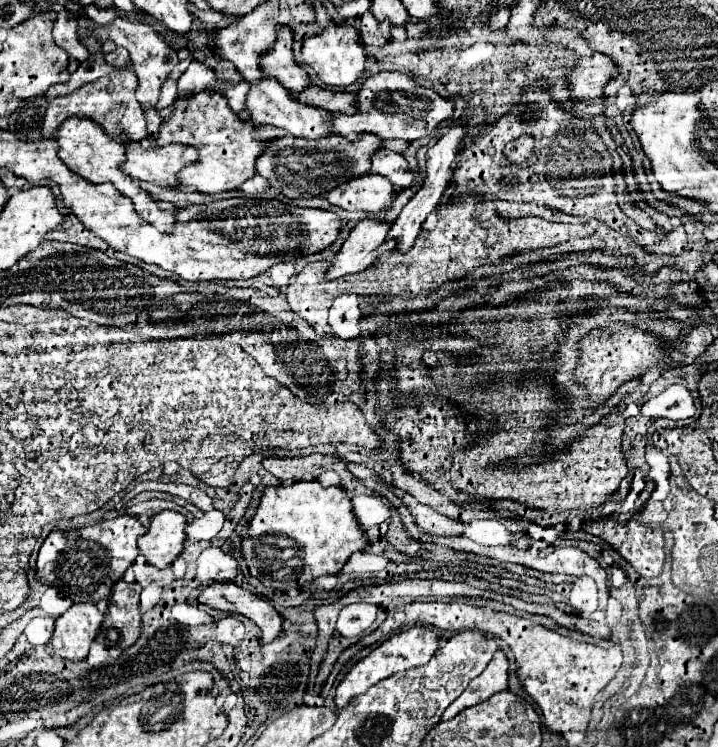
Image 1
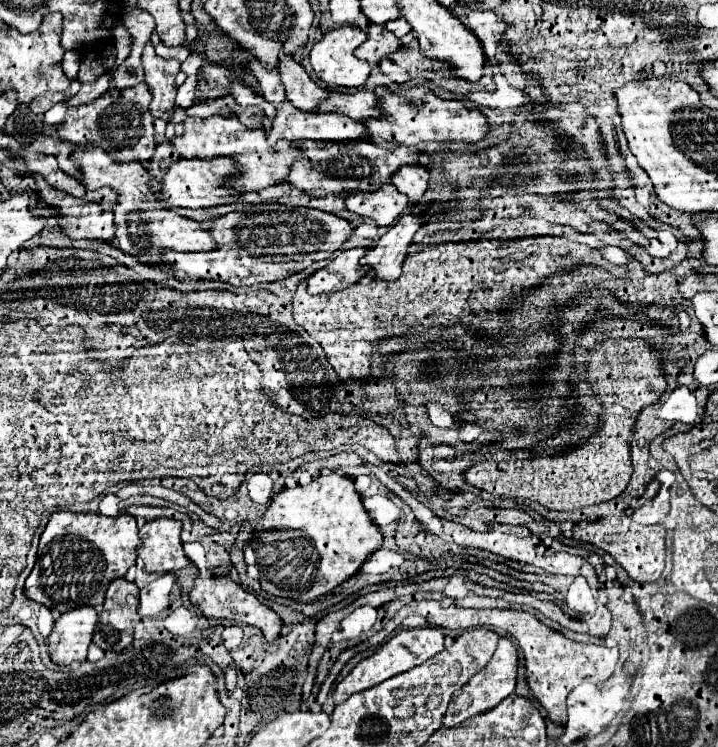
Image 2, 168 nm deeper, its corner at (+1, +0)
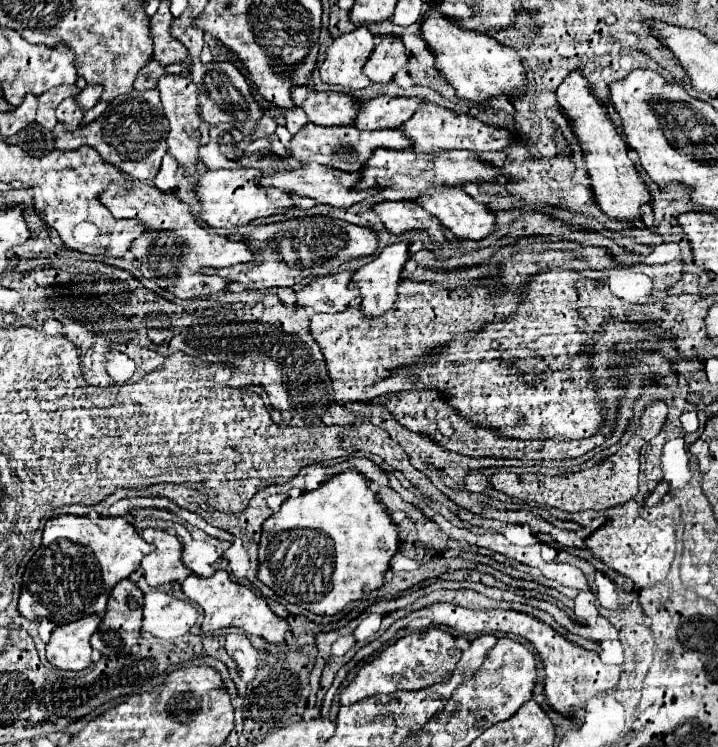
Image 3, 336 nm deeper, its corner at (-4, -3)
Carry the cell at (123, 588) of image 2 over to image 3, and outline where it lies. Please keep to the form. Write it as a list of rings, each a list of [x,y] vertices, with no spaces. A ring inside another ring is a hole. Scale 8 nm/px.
[[[124,579],[120,581],[108,597],[108,607],[106,607],[106,615],[100,621],[96,633],[92,635],[92,647],[98,649],[102,655],[106,657],[116,657],[116,655],[128,655],[130,649],[138,643],[140,639],[140,625],[142,625],[142,603],[144,593],[138,589],[136,583]]]

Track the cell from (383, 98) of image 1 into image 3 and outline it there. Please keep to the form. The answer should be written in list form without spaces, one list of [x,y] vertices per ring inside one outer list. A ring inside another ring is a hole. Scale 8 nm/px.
[[[426,101],[408,119],[408,125],[404,125],[402,131],[414,139],[414,147],[412,147],[414,153],[432,153],[432,155],[440,155],[442,151],[450,151],[450,149],[468,149],[468,151],[476,151],[476,153],[490,153],[490,151],[504,151],[506,147],[516,143],[516,139],[504,129],[484,125],[482,121],[478,121],[472,115],[454,113],[454,111],[448,111],[444,107],[438,107],[434,103],[426,103]]]

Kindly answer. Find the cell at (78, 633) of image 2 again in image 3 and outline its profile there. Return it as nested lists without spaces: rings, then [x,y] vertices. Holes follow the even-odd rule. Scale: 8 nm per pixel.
[[[86,615],[74,623],[56,627],[46,645],[48,661],[58,669],[70,671],[86,669],[92,663],[90,637],[96,631],[98,623],[100,623],[98,615]]]

